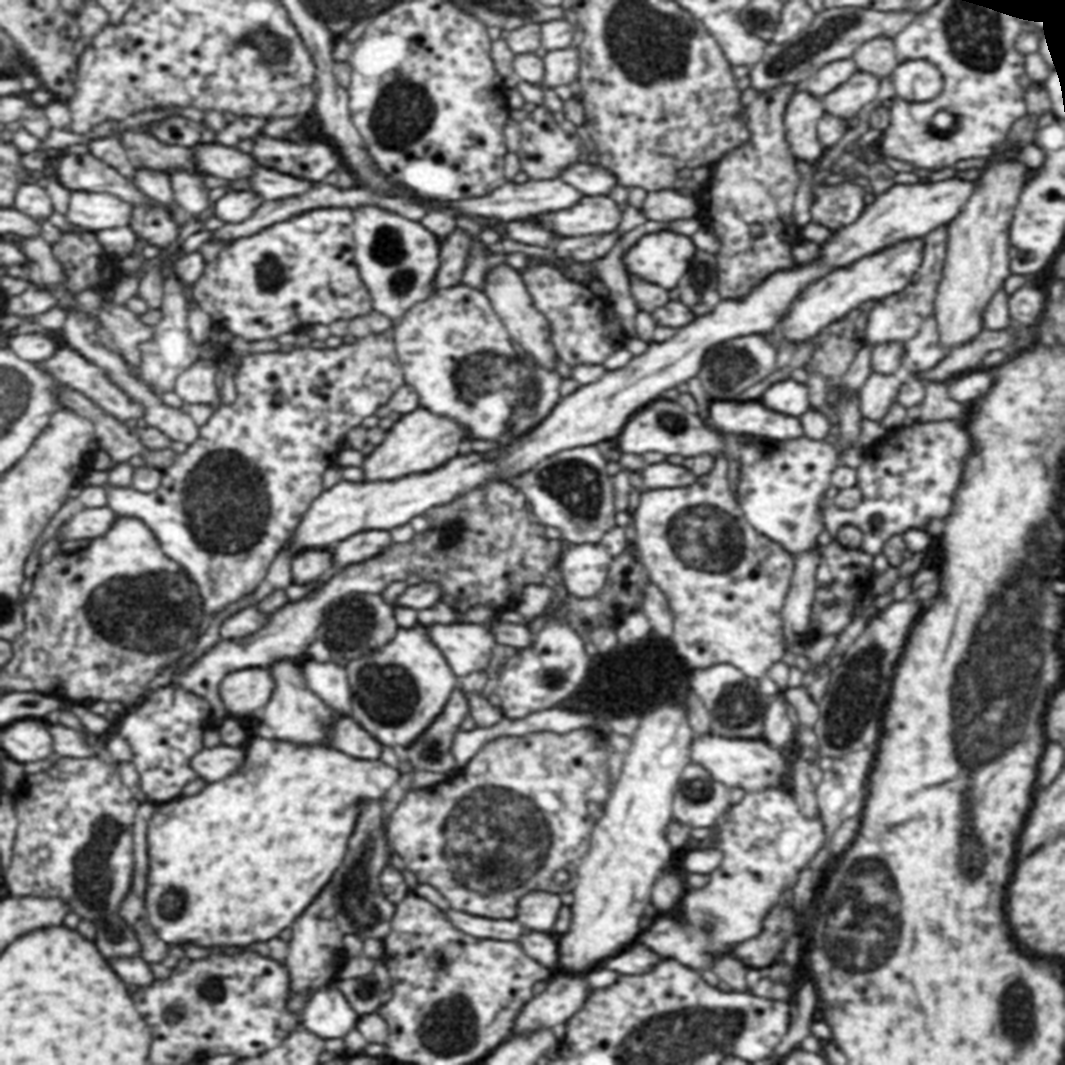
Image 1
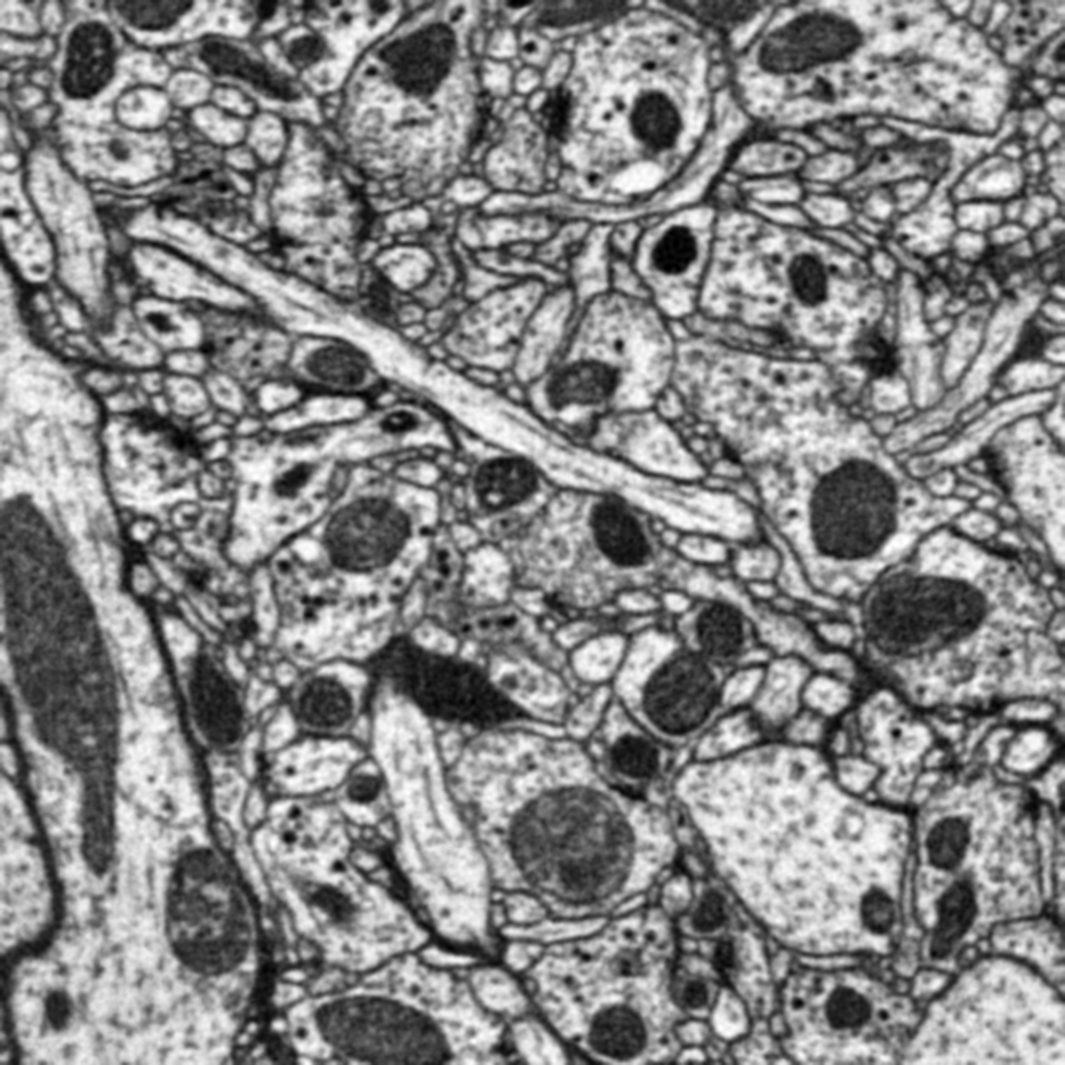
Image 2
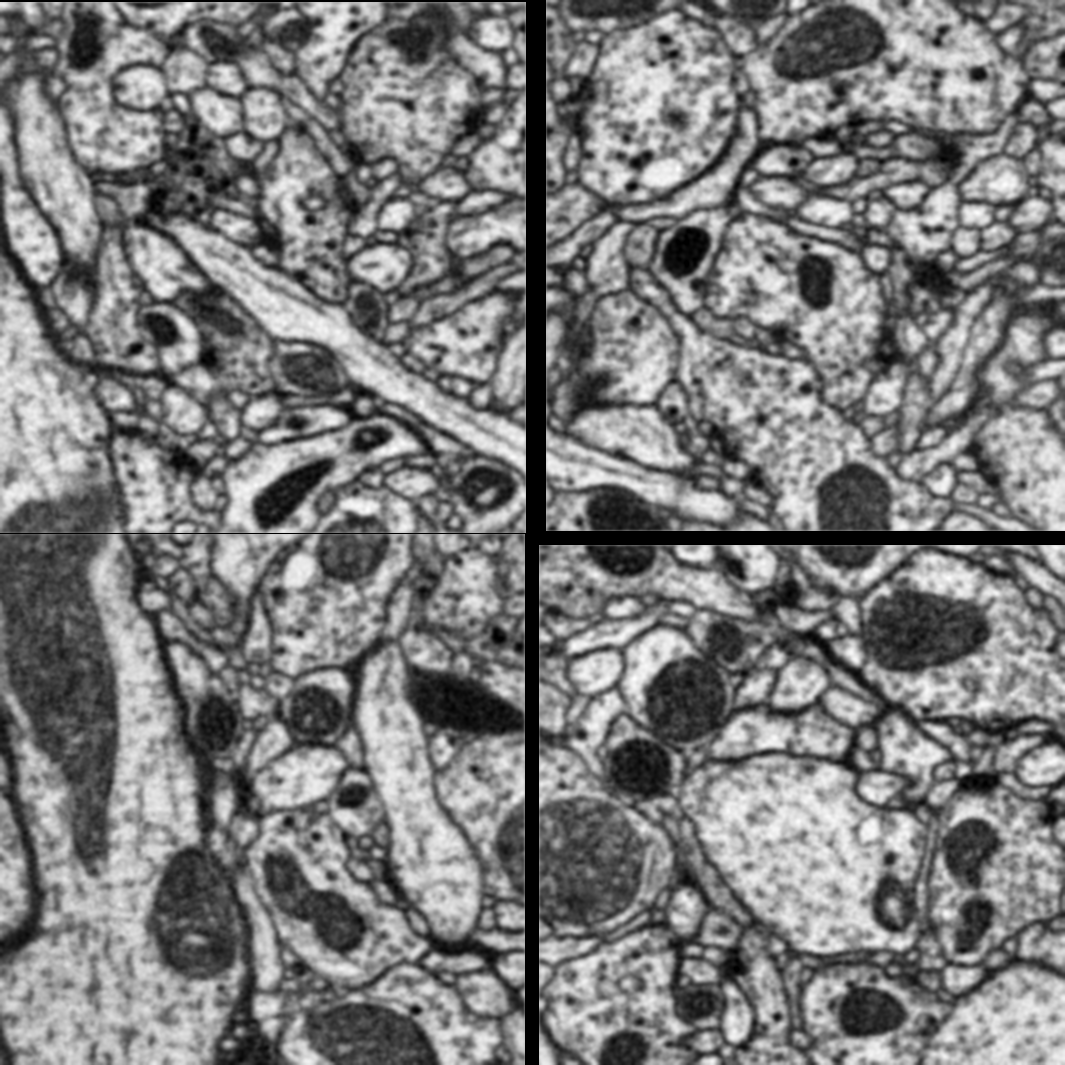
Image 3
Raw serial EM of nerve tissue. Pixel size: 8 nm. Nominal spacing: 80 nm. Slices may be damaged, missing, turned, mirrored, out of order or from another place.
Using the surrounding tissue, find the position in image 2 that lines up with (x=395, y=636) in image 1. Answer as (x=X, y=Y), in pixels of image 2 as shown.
(x=672, y=642)

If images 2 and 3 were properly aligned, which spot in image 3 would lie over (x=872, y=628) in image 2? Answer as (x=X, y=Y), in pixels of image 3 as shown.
(x=875, y=640)

